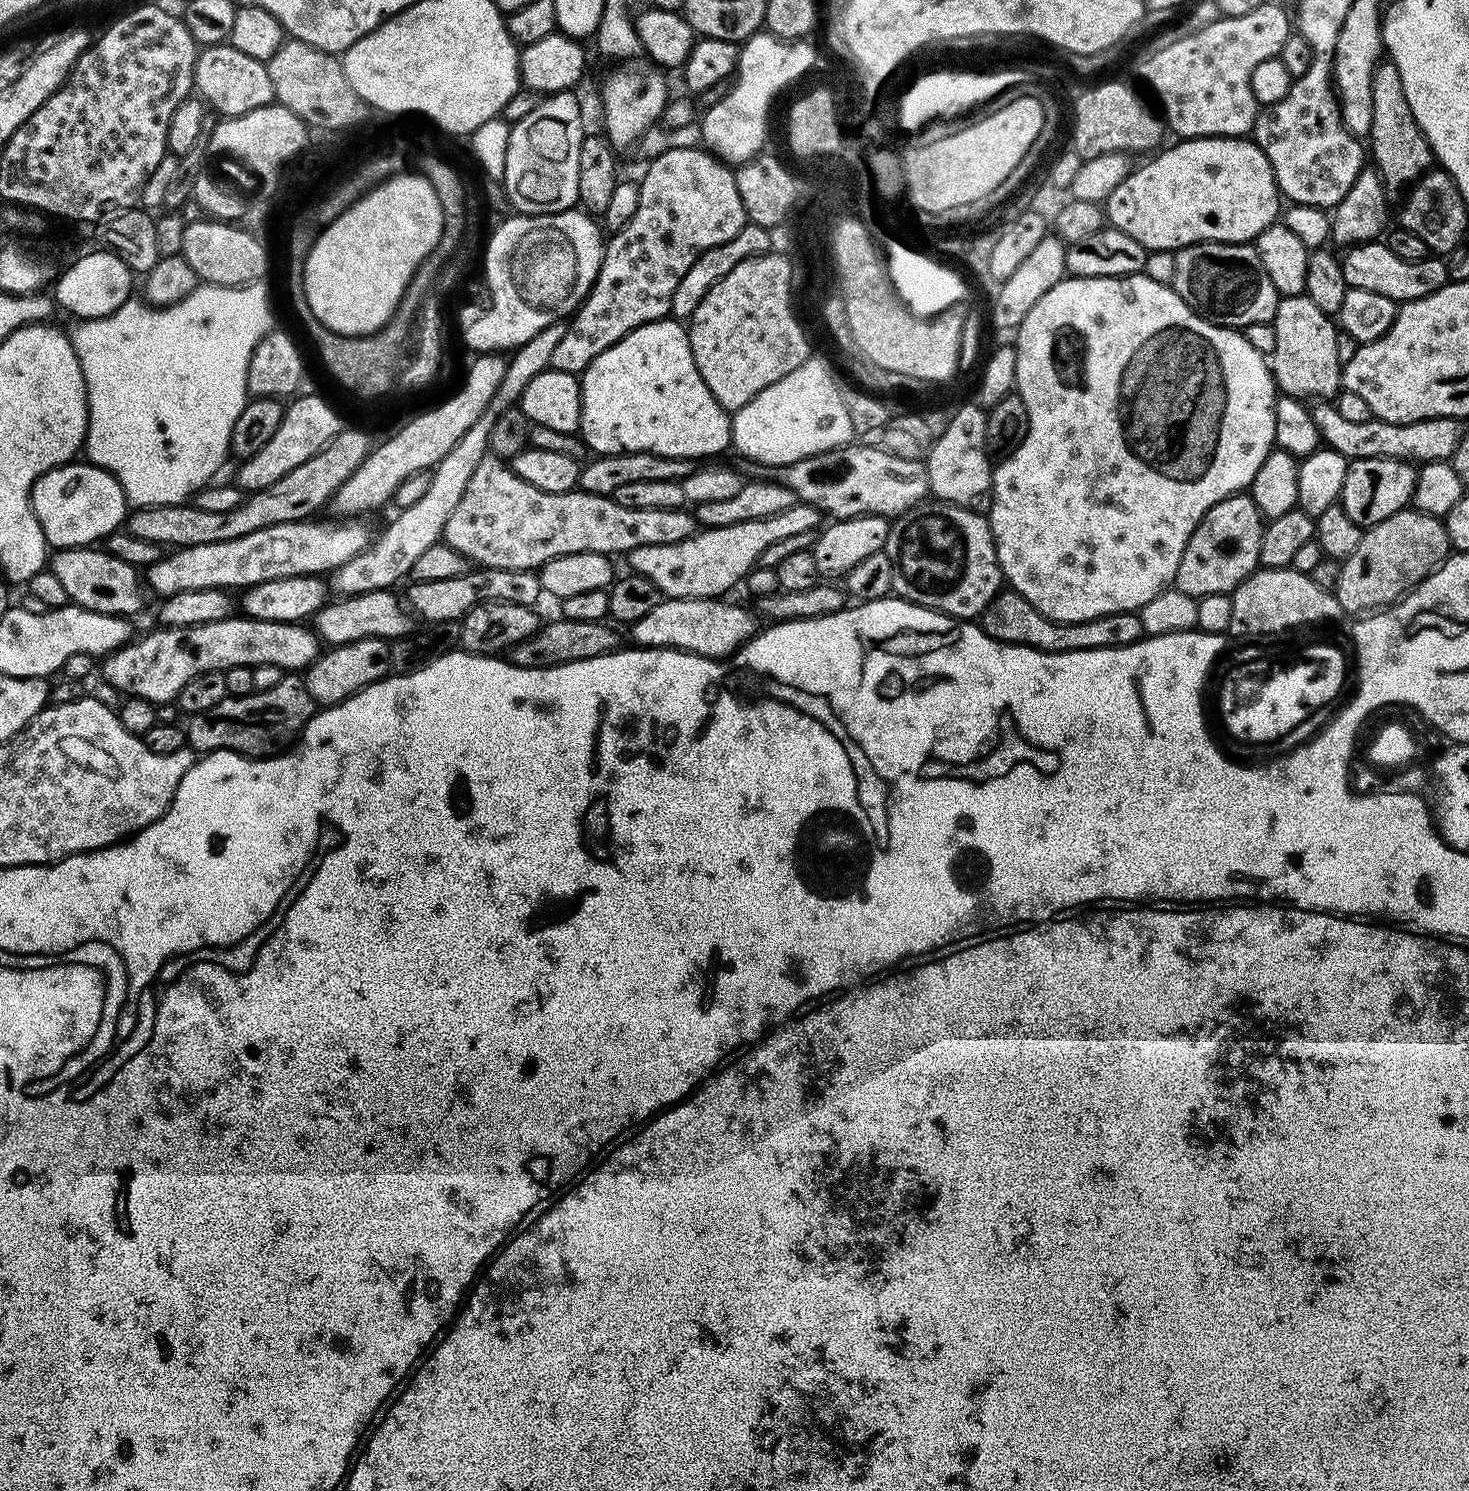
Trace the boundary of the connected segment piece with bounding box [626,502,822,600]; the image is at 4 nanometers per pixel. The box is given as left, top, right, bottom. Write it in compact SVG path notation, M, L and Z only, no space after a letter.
M797 502L790 510L782 510L782 514L770 514L770 518L754 518L750 522L738 522L734 526L721 528L704 528L693 532L690 538L682 542L670 542L658 546L638 546L627 553L626 560L633 573L642 578L650 578L654 586L658 586L661 597L674 600L711 600L723 597L736 583L743 581L753 568L759 565L762 553L774 546L774 542L783 542L786 538L794 538L794 534L815 533L821 527L822 514L814 506Z

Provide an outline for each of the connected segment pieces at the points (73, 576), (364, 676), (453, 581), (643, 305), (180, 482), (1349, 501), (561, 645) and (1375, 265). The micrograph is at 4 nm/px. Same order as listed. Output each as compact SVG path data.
M100 546L83 548L62 548L53 551L50 556L50 570L63 586L69 601L80 608L94 610L98 614L135 617L135 612L144 604L145 585L138 573L137 565L122 562L114 554Z
M375 636L362 638L349 644L338 644L321 651L316 661L309 664L302 679L310 698L317 706L341 704L346 698L358 694L366 686L376 684L392 672L390 666L391 643Z
M477 567L475 570L469 570L461 574L458 578L442 578L439 582L412 582L409 583L408 588L408 600L406 596L406 604L410 609L413 617L419 618L420 616L424 619L424 622L428 624L437 624L438 622L450 622L451 620L455 620L457 622L464 619L464 615L467 614L471 608L474 606L478 606L479 604L488 604L491 600L497 600L498 602L510 602L511 604L517 604L518 606L526 606L527 608L531 608L533 606L539 605L540 596L542 597L542 589L540 587L540 573L536 570L506 570L505 568L482 568Z
M669 146L660 155L651 157L647 163L644 177L638 180L638 210L634 210L634 218L630 218L622 230L607 237L596 281L567 321L566 334L562 334L562 342L558 342L554 349L551 366L553 372L583 374L590 362L602 354L602 350L610 350L610 346L642 326L665 319L671 313L674 290L678 290L678 282L682 282L686 270L690 270L690 266L694 266L694 262L698 262L706 250L722 246L722 242L730 242L730 238L734 238L734 234L738 234L738 230L749 223L742 206L742 197L738 194L735 171L712 152L700 146Z
M253 282L238 288L223 288L220 284L204 284L196 287L188 296L168 307L153 307L143 299L128 300L124 305L113 307L112 311L99 318L84 318L76 329L71 329L70 339L78 362L82 366L84 385L88 391L88 438L86 441L87 459L105 468L123 486L129 505L140 508L157 508L163 504L183 504L195 497L201 488L213 479L212 475L230 456L230 438L238 414L242 414L248 395L248 363L254 346L273 327L272 308L268 305L268 288L264 282Z
M1357 458L1348 461L1346 482L1338 501L1342 510L1361 530L1372 528L1390 514L1398 514L1412 503L1417 469L1409 461L1386 458Z
M563 618L555 619L549 624L548 621L541 623L534 635L508 649L506 653L508 663L519 668L553 668L554 666L562 666L570 662L582 662L586 658L598 658L611 652L621 651L621 629L611 623L602 620L598 622L574 622Z
M1384 242L1358 244L1347 249L1342 256L1342 274L1349 288L1374 290L1374 294L1386 294L1386 298L1397 302L1426 298L1426 294L1434 294L1434 290L1449 283L1448 266L1443 259L1402 262L1402 258Z

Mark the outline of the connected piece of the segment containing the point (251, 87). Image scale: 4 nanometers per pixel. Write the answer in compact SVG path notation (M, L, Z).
M228 42L210 44L199 49L194 88L224 118L246 115L274 100L274 86L270 82L267 63L250 58L250 54L242 54L242 50L233 48Z

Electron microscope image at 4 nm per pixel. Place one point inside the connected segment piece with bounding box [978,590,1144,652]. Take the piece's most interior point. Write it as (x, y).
(1008, 618)

